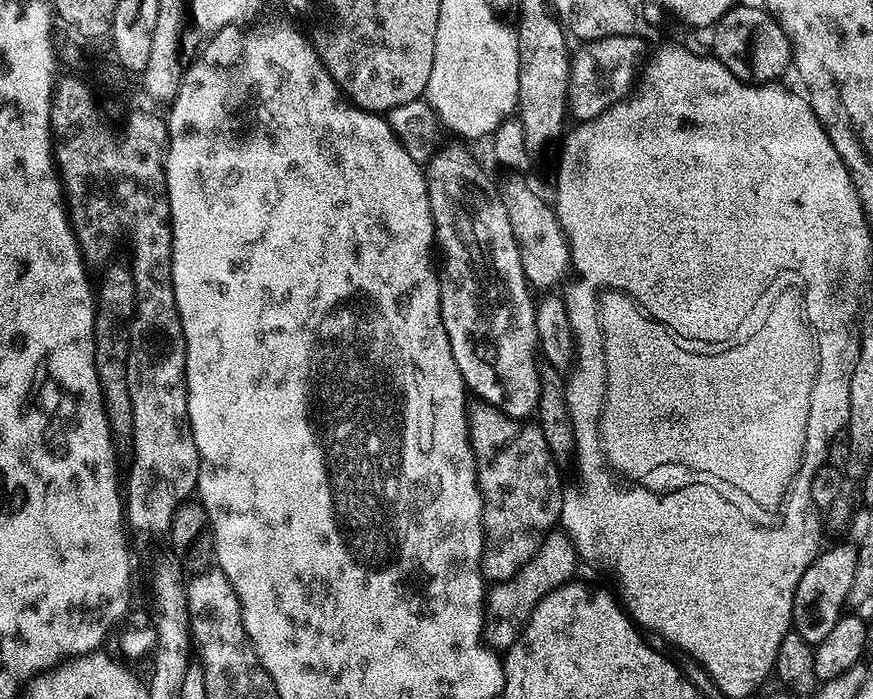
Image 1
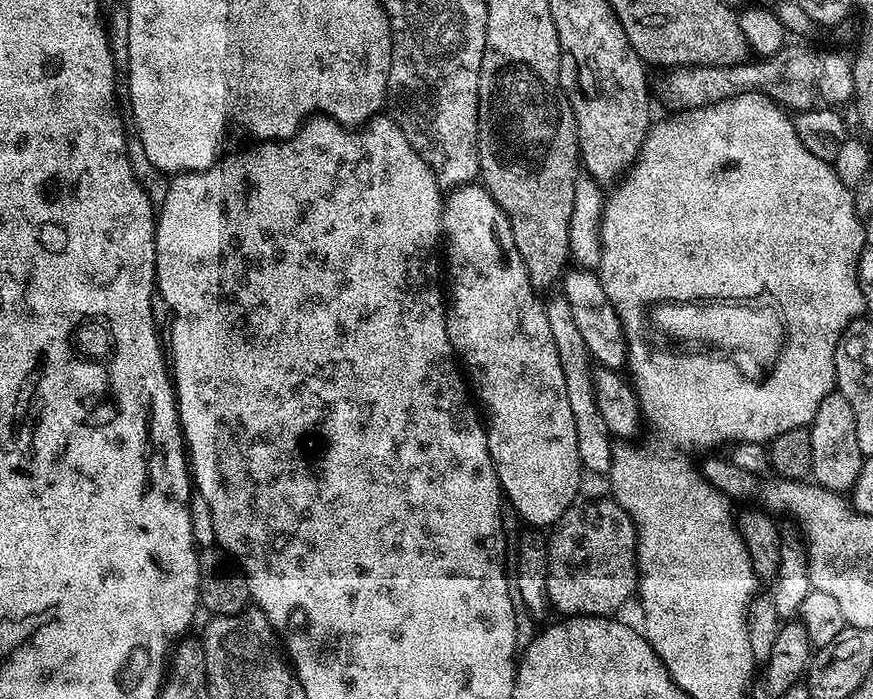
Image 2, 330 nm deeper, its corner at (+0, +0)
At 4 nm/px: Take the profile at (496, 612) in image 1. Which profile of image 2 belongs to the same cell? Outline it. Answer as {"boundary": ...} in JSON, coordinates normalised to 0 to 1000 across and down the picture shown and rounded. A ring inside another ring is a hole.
{"boundary":[[[693,712],[693,715],[674,715],[668,718],[661,718],[655,722],[654,727],[648,730],[648,735],[644,735],[641,748],[636,751],[627,763],[625,767],[628,775],[628,863],[633,871],[637,870],[647,883],[653,881],[700,881],[704,883],[706,876],[719,857],[727,854],[731,847],[731,837],[733,833],[733,814],[729,801],[729,753],[725,750],[722,735],[717,730],[712,730],[712,724],[706,720],[700,712]]]}

